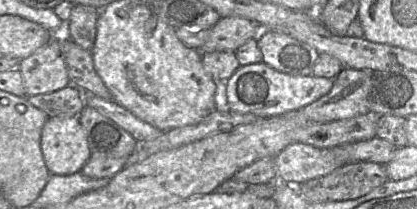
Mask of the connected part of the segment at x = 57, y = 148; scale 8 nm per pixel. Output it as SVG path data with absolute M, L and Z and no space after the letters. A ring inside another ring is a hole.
M73 116L49 117L41 133L41 150L52 175L81 171L91 155L86 133Z

